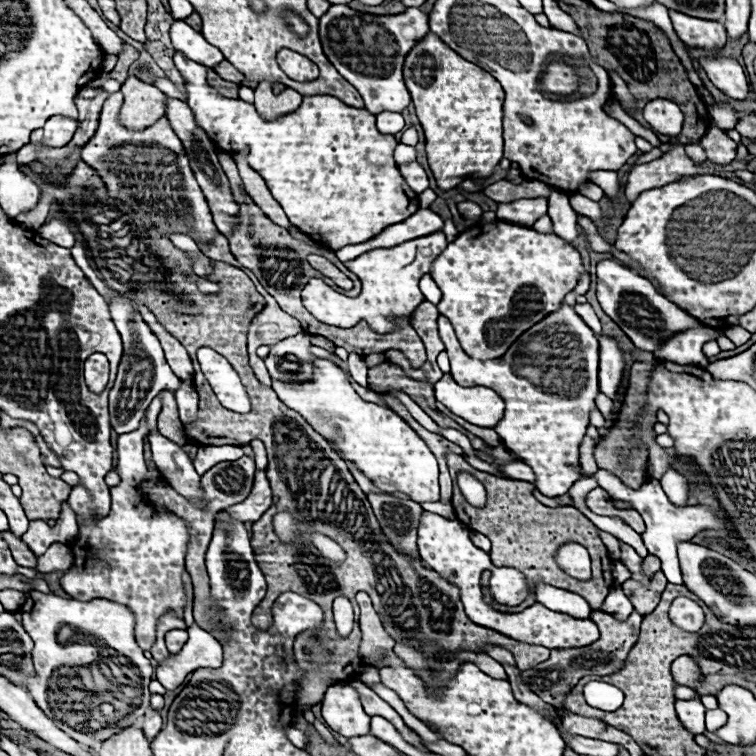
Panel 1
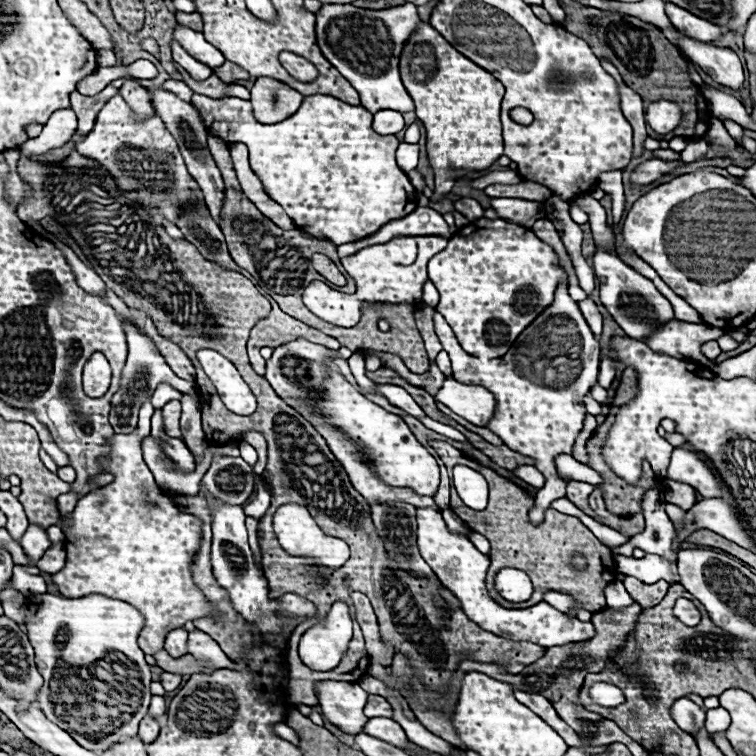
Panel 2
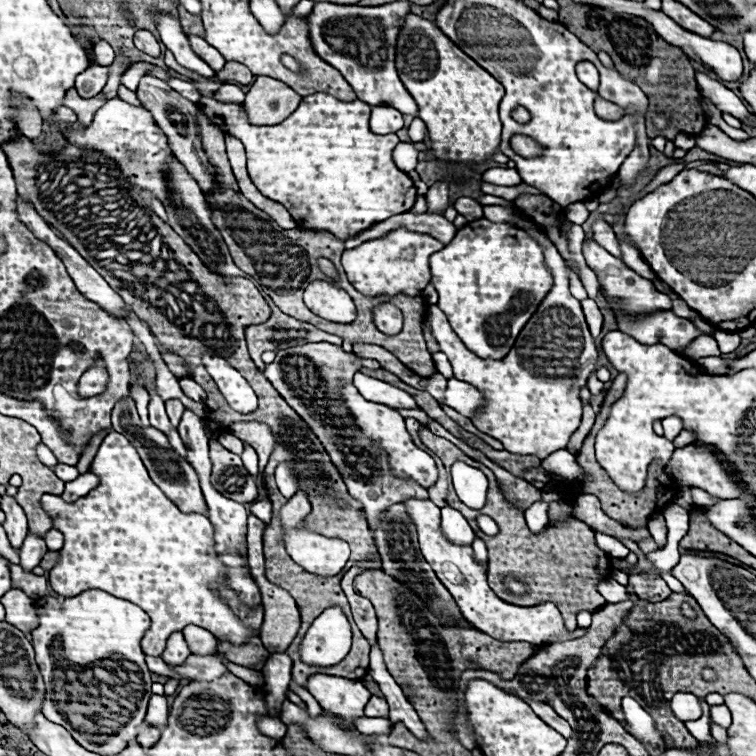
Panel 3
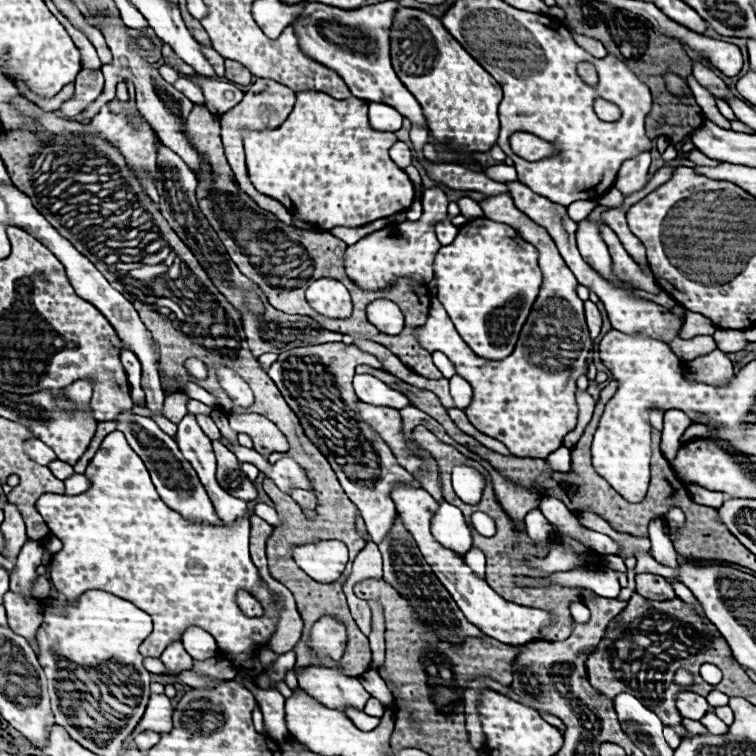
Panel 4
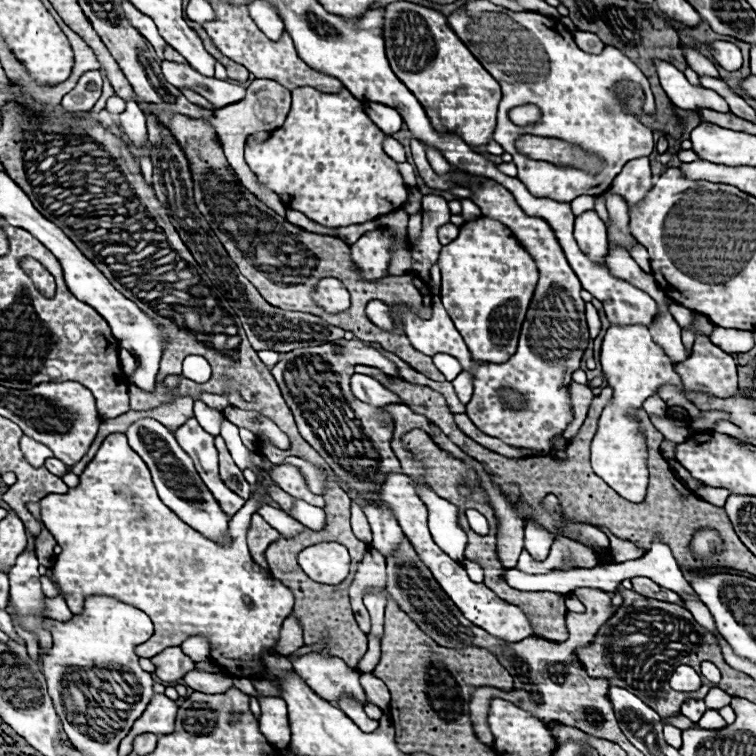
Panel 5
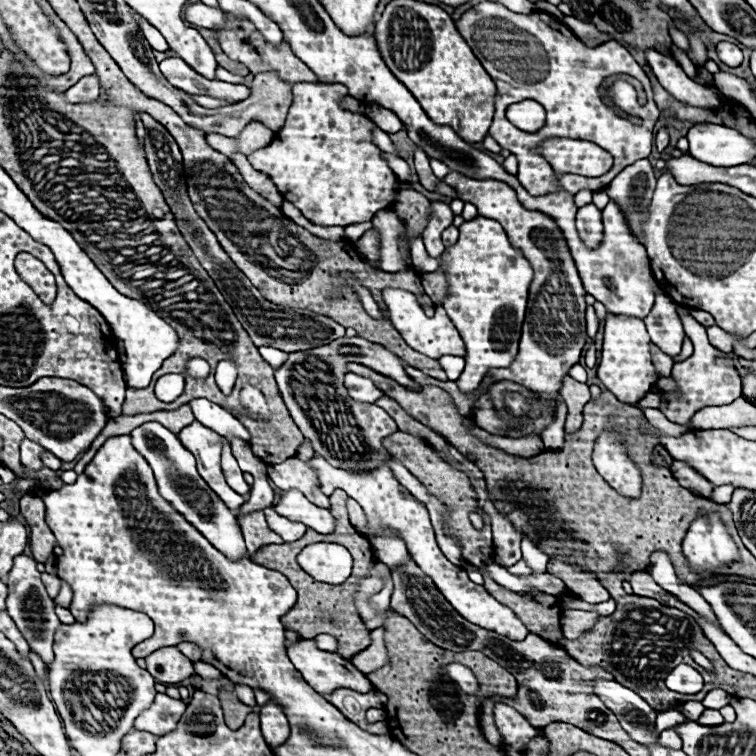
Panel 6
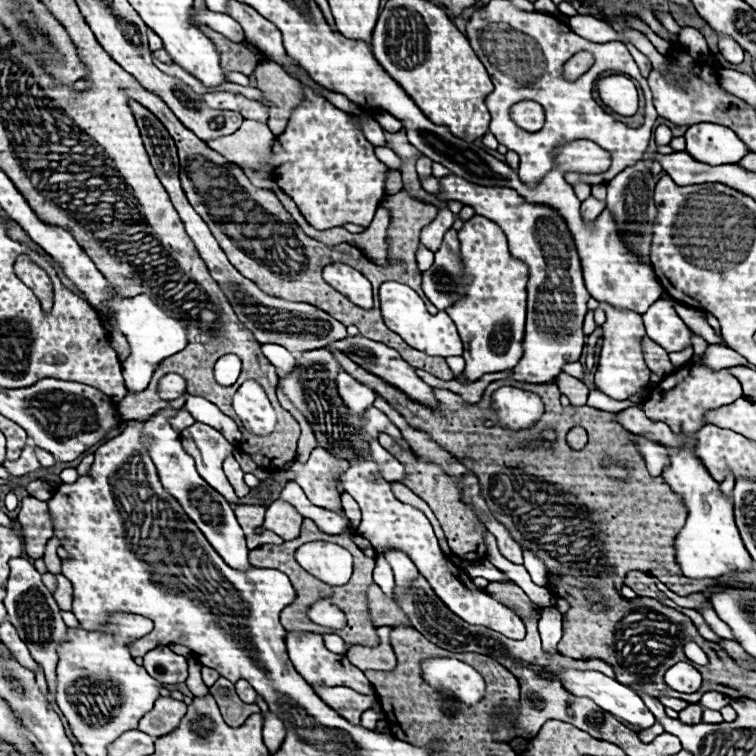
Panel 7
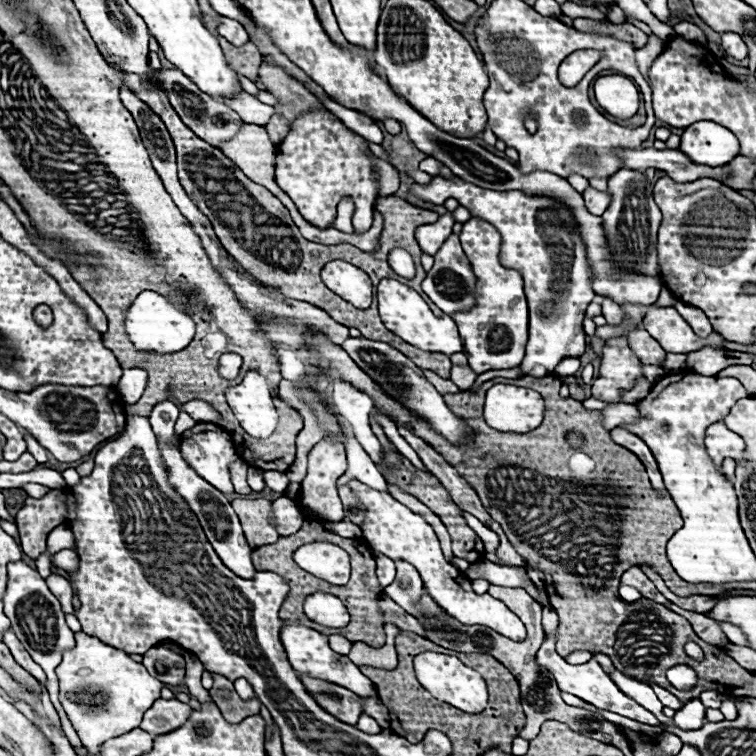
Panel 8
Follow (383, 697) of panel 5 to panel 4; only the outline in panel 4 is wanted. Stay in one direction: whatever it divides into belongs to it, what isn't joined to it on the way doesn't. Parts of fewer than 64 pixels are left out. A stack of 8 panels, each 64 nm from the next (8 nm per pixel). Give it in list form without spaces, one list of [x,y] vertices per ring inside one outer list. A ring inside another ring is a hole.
[[[374,670],[366,672],[364,676],[360,676],[360,682],[364,682],[366,690],[368,690],[374,698],[378,698],[380,702],[392,702],[392,698],[394,698],[394,696],[388,692],[388,688],[386,688],[384,680],[382,680],[382,678],[378,678]]]

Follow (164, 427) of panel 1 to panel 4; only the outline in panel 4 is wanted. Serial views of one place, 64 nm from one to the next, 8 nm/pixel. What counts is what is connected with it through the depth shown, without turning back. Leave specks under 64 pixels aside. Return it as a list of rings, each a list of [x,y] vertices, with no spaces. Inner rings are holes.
[[[182,392],[172,394],[172,396],[166,396],[166,402],[164,402],[164,408],[162,408],[162,414],[164,414],[170,422],[178,424],[178,422],[188,414],[186,400],[188,400],[188,396],[182,394]]]

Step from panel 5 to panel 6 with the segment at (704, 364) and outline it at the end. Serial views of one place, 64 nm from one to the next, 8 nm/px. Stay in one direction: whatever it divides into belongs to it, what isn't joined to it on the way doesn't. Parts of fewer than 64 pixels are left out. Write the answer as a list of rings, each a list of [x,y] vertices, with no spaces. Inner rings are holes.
[[[678,306],[678,316],[682,320],[682,326],[686,330],[686,334],[690,336],[692,344],[694,344],[694,354],[682,362],[676,362],[674,368],[672,368],[672,380],[676,380],[680,392],[684,394],[682,400],[676,400],[676,398],[662,398],[662,404],[660,404],[660,410],[666,414],[666,418],[670,422],[676,422],[676,424],[682,424],[682,426],[690,426],[690,418],[704,406],[710,406],[710,404],[730,404],[734,402],[738,396],[742,396],[742,388],[740,388],[740,376],[734,368],[734,364],[730,360],[724,360],[720,354],[718,348],[714,348],[708,338],[706,338],[706,328],[702,324],[698,324],[690,312],[682,306]]]

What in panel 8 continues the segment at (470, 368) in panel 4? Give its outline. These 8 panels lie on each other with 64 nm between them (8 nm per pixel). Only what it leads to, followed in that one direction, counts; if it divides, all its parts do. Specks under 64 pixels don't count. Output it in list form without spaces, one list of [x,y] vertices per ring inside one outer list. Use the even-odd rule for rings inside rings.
[[[434,176],[428,186],[412,184],[412,194],[432,204],[456,198],[460,206],[470,210],[472,216],[490,222],[502,234],[502,264],[524,276],[530,310],[526,358],[520,364],[522,376],[544,378],[546,374],[554,374],[562,358],[580,356],[584,352],[586,340],[582,320],[586,316],[586,306],[596,294],[590,288],[590,272],[582,238],[564,204],[552,198],[526,196],[520,190],[486,190],[464,182],[458,176]],[[384,278],[378,284],[378,292],[380,292],[380,316],[382,322],[386,324],[386,328],[390,332],[394,332],[396,336],[400,336],[404,342],[412,344],[414,348],[426,350],[426,352],[442,352],[442,354],[456,354],[462,352],[462,342],[456,330],[456,324],[450,316],[434,316],[432,310],[428,308],[428,304],[422,300],[422,296],[412,290],[410,286],[392,280],[392,278]]]

